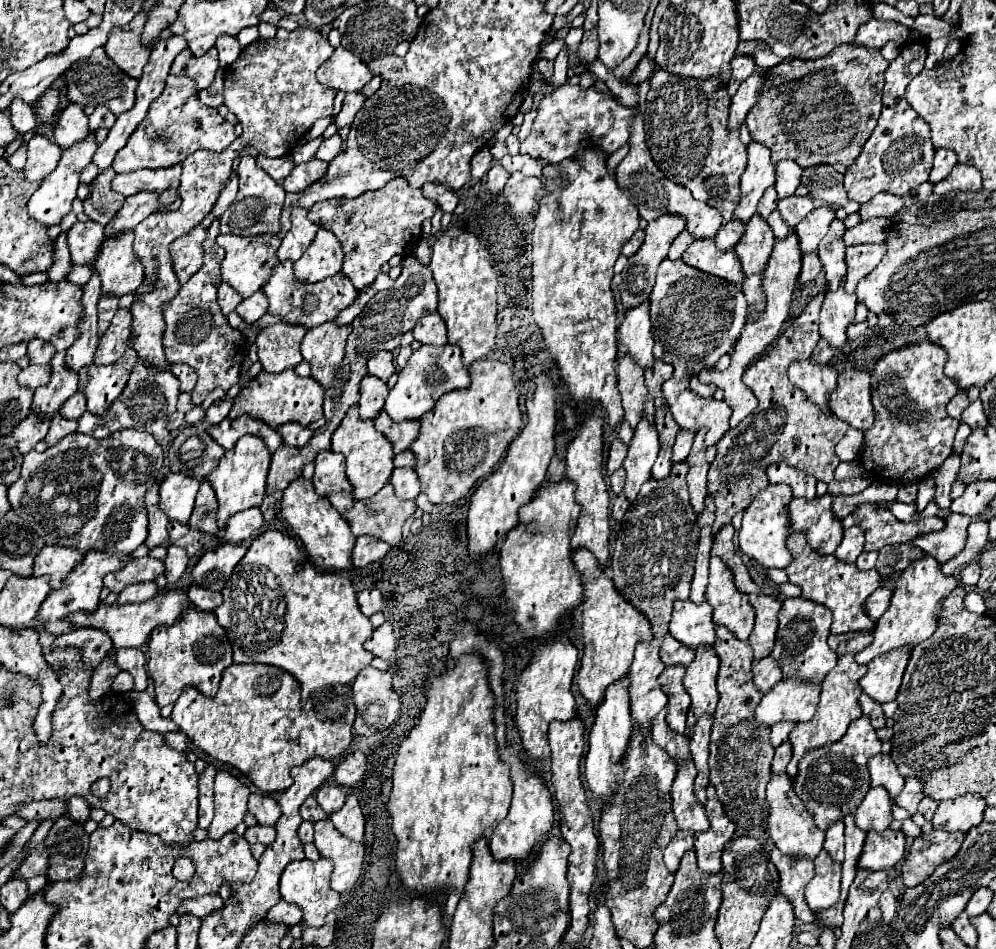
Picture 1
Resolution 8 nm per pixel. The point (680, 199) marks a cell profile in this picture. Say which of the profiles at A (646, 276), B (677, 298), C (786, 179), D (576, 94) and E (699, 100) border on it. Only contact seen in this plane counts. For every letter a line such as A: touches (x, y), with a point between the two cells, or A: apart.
A: touches (670, 213)
B: apart
C: apart
D: touches (631, 126)
E: touches (674, 181)

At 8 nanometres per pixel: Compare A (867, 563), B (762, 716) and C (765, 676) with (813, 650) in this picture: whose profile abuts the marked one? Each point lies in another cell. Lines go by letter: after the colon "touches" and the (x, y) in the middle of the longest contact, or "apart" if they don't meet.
A: apart
B: touches (801, 680)
C: touches (777, 665)

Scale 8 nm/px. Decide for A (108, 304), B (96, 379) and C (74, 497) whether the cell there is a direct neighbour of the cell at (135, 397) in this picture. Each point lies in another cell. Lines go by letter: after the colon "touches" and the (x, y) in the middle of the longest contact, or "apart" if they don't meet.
A: apart
B: touches (116, 397)
C: touches (122, 429)

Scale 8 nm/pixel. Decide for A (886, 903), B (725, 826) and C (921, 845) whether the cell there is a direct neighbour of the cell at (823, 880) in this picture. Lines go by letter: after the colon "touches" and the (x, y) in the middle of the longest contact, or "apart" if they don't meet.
A: apart
B: apart
C: apart

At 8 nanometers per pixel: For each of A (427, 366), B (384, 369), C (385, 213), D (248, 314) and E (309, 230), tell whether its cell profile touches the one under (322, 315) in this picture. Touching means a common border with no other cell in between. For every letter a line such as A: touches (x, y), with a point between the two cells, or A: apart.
A: apart
B: apart
C: touches (350, 280)
D: touches (267, 299)
E: touches (286, 259)

